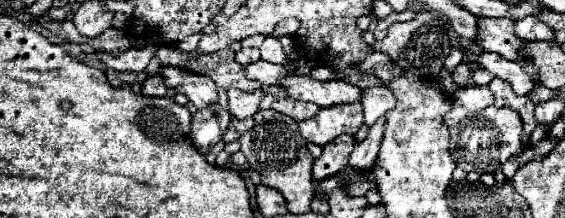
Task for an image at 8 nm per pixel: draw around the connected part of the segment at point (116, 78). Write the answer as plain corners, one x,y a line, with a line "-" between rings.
109,69
107,71
107,79
109,79
109,83
113,83
115,87
119,87
119,85
123,85
123,83
143,83
145,79
147,79
147,73
145,71
141,71
141,73
117,73
117,71
113,71
113,69

